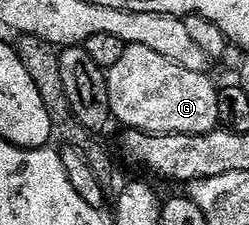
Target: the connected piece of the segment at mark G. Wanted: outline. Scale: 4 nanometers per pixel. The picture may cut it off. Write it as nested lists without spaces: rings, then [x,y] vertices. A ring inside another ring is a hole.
[[[128,45],[119,61],[111,65],[105,76],[112,118],[118,119],[124,126],[123,128],[143,131],[146,135],[205,135],[209,131],[218,130],[218,88],[213,87],[208,77],[208,74],[181,68],[145,45]]]

